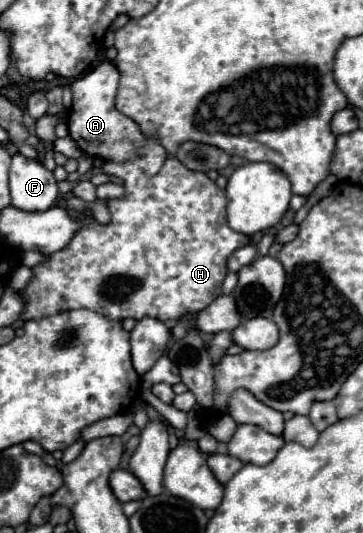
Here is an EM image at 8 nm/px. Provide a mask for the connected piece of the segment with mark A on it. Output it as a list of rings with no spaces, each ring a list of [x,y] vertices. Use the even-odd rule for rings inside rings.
[[[101,62],[83,78],[71,84],[73,106],[69,110],[69,136],[77,142],[77,148],[91,158],[103,158],[105,162],[133,160],[141,172],[155,176],[167,160],[167,150],[157,136],[145,136],[129,116],[123,116],[115,108],[115,94],[119,86],[119,70],[111,62]]]

